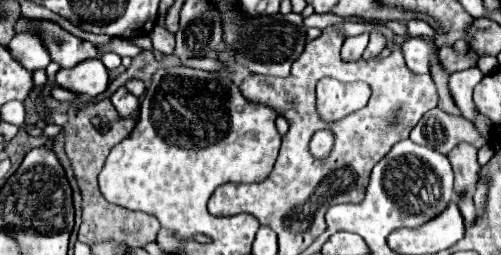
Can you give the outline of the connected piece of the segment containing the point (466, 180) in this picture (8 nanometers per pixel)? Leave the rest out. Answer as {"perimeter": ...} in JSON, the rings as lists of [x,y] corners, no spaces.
{"perimeter":[[[460,144],[448,154],[456,180],[454,180],[454,192],[458,196],[462,194],[472,194],[476,184],[478,184],[478,172],[480,164],[476,160],[476,148],[470,144]]]}

